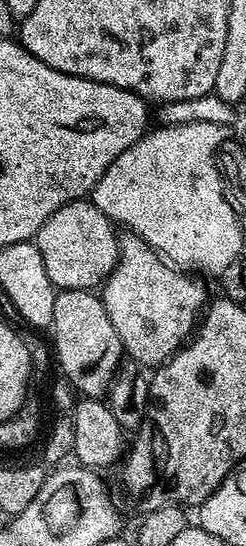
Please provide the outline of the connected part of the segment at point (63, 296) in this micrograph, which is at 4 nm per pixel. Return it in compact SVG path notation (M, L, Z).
M59 290L54 296L56 309L54 318L54 355L58 358L61 374L71 383L79 396L88 399L102 399L110 390L110 382L124 359L122 342L104 309L101 298L93 290Z

